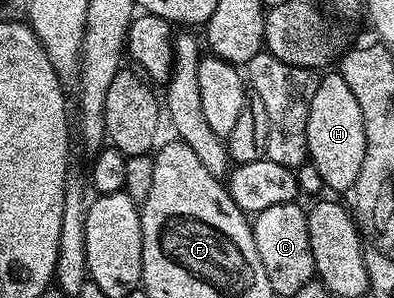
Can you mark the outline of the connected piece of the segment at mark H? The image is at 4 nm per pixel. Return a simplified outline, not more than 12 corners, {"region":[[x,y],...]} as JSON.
{"region":[[338,72],[317,81],[308,157],[329,191],[351,191],[366,128]]}

